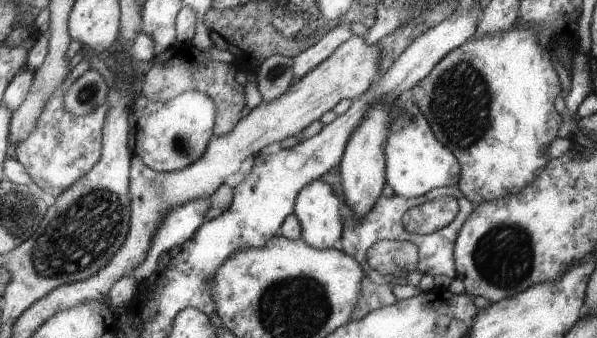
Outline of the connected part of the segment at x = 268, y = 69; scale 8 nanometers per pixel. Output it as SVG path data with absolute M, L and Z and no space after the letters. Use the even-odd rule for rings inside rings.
M275 53L264 60L255 72L257 88L265 103L275 101L291 88L294 80L293 59Z

